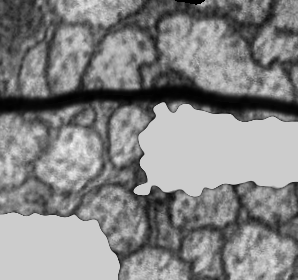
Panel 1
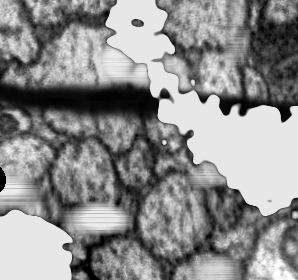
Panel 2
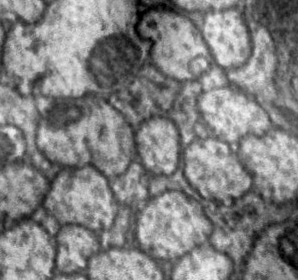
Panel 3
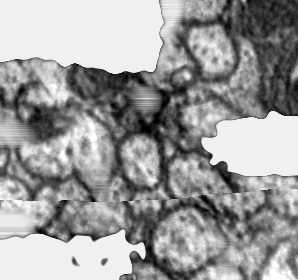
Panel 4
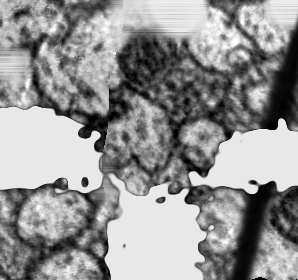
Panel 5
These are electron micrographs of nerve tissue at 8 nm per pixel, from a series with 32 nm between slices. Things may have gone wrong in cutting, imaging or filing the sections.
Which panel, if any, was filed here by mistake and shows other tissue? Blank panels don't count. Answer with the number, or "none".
none

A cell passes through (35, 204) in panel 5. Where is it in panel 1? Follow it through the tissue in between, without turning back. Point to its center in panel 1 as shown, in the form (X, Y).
(269, 196)

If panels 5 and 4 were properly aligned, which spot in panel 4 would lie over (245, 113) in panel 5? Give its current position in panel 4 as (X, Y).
(174, 129)

